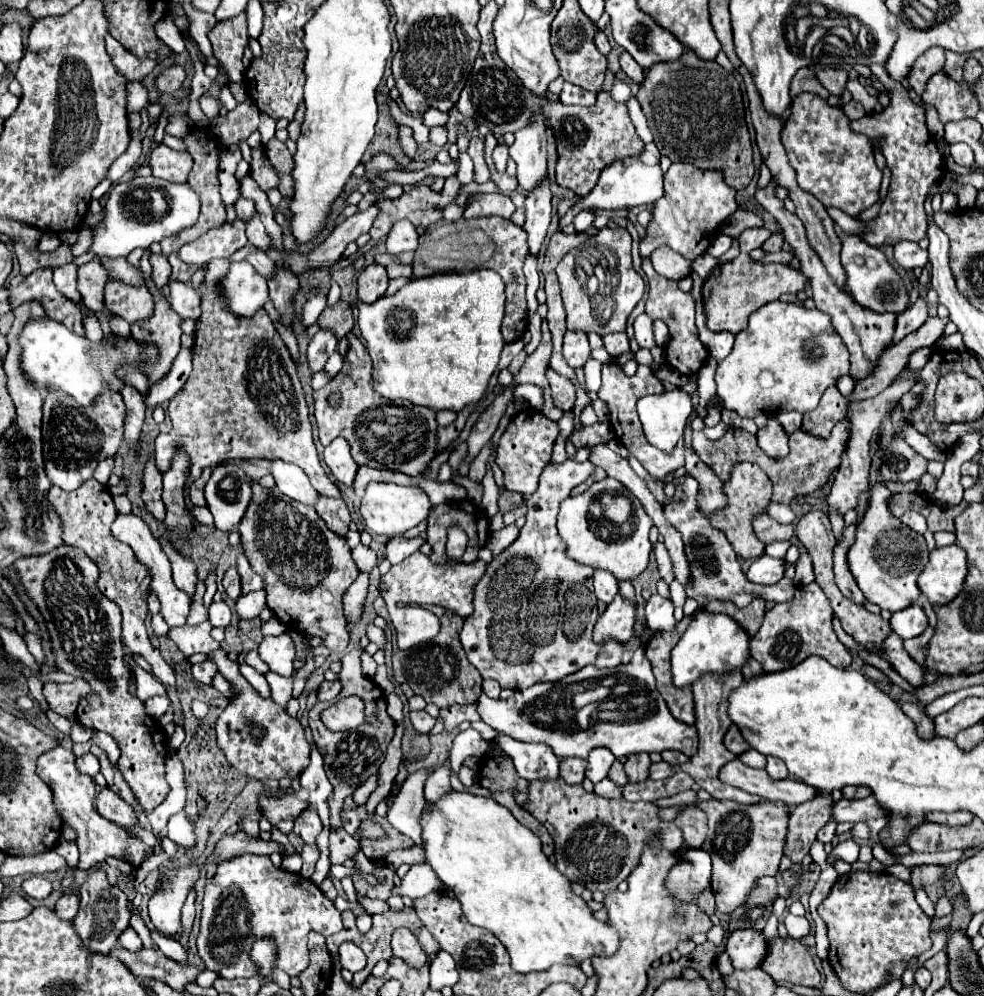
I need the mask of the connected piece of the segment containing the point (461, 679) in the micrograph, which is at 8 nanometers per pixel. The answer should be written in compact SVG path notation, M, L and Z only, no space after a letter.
M428 605L438 619L440 619L440 633L432 639L432 645L438 649L420 649L420 651L396 651L392 653L392 669L394 679L402 685L408 683L414 695L424 697L426 703L434 703L436 707L450 707L450 705L472 705L478 701L482 693L482 677L474 665L466 659L466 653L460 645L458 633L462 631L464 619L454 615L448 609Z

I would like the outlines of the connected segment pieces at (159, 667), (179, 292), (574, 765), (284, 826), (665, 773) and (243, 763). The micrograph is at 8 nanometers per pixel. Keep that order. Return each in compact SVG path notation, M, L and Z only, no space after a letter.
M88 479L74 491L64 491L64 489L52 487L48 499L56 507L58 515L62 517L64 543L82 549L100 567L100 579L98 579L100 591L108 599L112 599L120 605L122 617L124 617L124 625L122 625L124 645L132 653L142 655L150 663L152 675L158 677L164 685L176 685L176 675L174 675L172 667L162 659L160 651L156 647L152 647L148 633L146 633L146 627L144 627L144 619L148 615L148 607L146 607L146 595L148 595L148 583L150 583L148 571L134 557L132 549L128 545L120 543L118 539L114 539L110 533L110 525L116 517L116 507L114 507L114 501L112 501L108 487L94 481L94 479Z
M170 281L168 301L170 301L170 307L182 319L198 319L200 317L200 297L188 283Z
M568 757L568 759L562 759L562 761L560 761L560 777L562 777L566 783L570 783L570 785L582 783L584 771L586 771L586 759Z
M296 795L282 797L260 797L262 815L284 835L288 835L294 827L294 819L308 807L308 801L298 799Z
M666 761L650 765L650 779L666 779L666 777L672 777L672 775L674 775L674 769Z
M216 649L214 653L210 653L210 659L218 665L220 673L234 685L238 693L216 723L218 745L226 753L228 761L240 773L246 773L248 777L258 781L266 777L270 779L282 779L286 775L296 777L310 763L310 745L306 741L304 727L300 725L300 721L296 717L290 717L272 699L260 697L252 689L252 685L240 675L238 663L226 657L224 649Z

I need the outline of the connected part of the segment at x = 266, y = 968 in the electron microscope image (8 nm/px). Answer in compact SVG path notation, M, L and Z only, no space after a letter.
M260 939L254 943L252 947L252 959L256 961L256 965L260 967L260 975L266 977L272 973L274 969L274 941L270 939Z

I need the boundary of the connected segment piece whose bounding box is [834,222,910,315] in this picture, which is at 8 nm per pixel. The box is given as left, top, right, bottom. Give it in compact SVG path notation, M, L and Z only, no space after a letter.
M834 222L834 229L841 239L842 249L840 252L840 261L844 265L846 271L846 281L844 281L844 289L848 291L848 295L862 305L864 309L870 309L874 313L902 313L908 307L910 295L908 295L908 287L904 283L904 279L900 277L900 273L892 267L892 263L888 261L888 257L884 255L884 251L880 251L874 245L868 245L866 241L862 241L856 235L848 235Z

